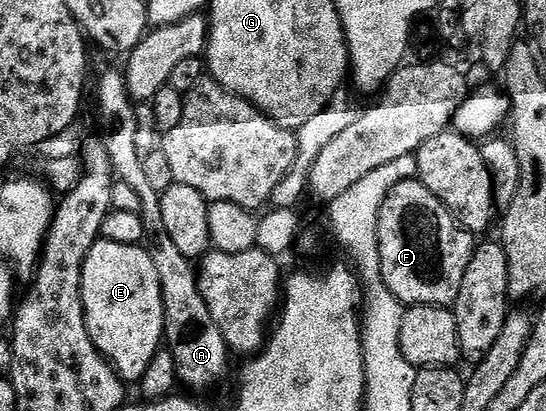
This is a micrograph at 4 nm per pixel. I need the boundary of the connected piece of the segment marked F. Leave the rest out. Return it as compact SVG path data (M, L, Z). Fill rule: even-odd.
M416 178L389 190L385 206L381 206L379 245L383 281L403 305L451 306L459 297L461 282L465 282L465 270L469 270L477 240Z

